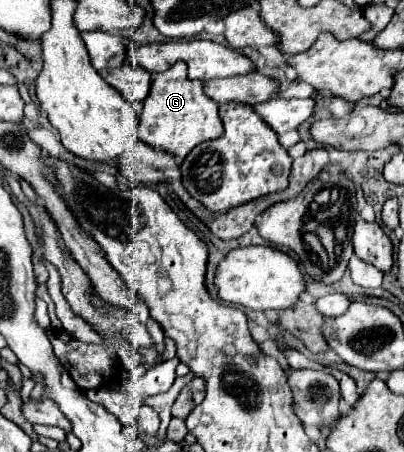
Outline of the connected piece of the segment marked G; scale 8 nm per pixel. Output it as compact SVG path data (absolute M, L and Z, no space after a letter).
M183 61L175 63L171 69L153 75L151 91L143 101L143 111L139 117L139 141L147 143L153 149L185 159L187 153L211 139L223 135L223 125L219 119L219 105L203 93L201 81L187 81L187 65Z

